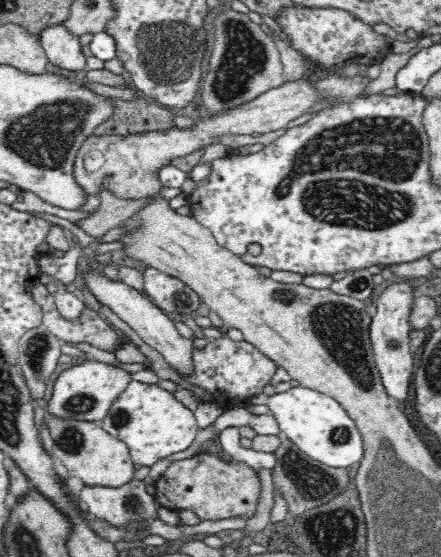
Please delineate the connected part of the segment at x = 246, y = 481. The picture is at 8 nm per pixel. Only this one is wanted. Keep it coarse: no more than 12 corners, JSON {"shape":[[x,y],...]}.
{"shape":[[207,453],[172,462],[163,507],[203,520],[252,517],[257,473]]}

